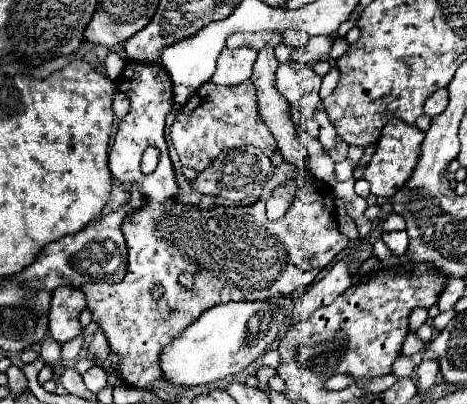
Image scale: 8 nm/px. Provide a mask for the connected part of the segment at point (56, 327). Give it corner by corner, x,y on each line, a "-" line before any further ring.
57,287
51,293
49,333
57,343
67,343
81,333
79,315
85,309
85,293
77,287

